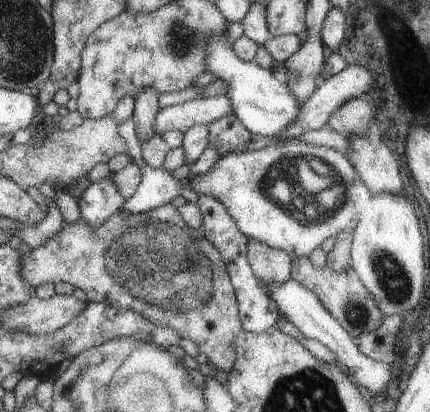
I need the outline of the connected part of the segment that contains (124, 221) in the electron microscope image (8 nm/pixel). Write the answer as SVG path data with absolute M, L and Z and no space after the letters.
M165 204L161 207L152 209L142 214L125 213L121 210L115 212L107 221L104 221L99 227L92 228L85 220L81 219L81 215L75 223L63 222L63 227L49 238L43 245L32 248L30 253L20 259L20 274L29 287L36 288L42 283L51 282L54 284L63 281L69 283L73 287L82 289L87 294L88 302L107 302L118 310L133 310L139 312L145 319L148 319L157 327L173 328L183 339L189 338L198 347L198 353L203 353L208 357L208 361L213 365L223 369L229 373L236 363L236 339L243 329L242 321L239 313L239 300L236 298L236 288L232 284L232 276L228 271L228 266L224 262L220 251L204 236L202 230L195 228L183 218L177 207L172 204Z

